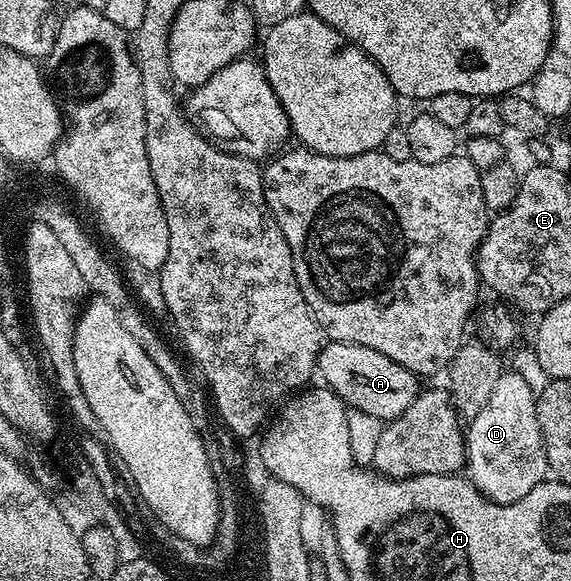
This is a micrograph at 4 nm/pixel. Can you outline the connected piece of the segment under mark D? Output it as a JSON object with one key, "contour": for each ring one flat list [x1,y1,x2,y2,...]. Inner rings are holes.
{"contour":[[504,372,497,380,497,384,493,384,493,393,486,401,485,408,481,408,481,412,477,412,477,416,473,416,466,423,465,474,491,502,502,506,513,504,521,500,521,496,529,496,529,492,533,492,533,488,537,488,537,484,541,484,548,477,547,453,543,447,543,437,535,415,536,397,529,384,521,380,521,376,517,376,514,372]]}

